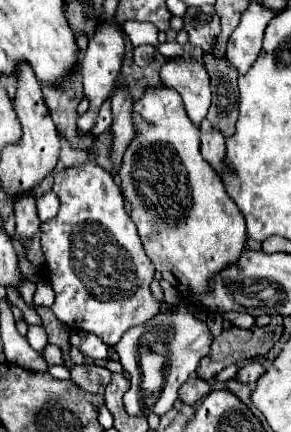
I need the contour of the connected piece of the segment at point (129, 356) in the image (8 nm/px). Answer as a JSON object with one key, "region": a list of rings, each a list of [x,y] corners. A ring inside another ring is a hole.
{"region":[[[180,306],[176,312],[164,312],[164,314],[156,314],[154,318],[150,318],[146,324],[134,326],[130,328],[122,340],[116,346],[116,352],[120,356],[120,362],[124,366],[124,370],[130,372],[130,380],[132,386],[130,390],[124,394],[124,408],[130,416],[148,416],[148,414],[156,414],[162,416],[166,414],[172,404],[178,398],[178,388],[196,372],[198,362],[210,352],[210,344],[212,344],[212,334],[208,330],[208,326],[200,320],[194,318],[194,312],[188,310],[186,306]],[[142,352],[158,352],[166,358],[164,364],[164,388],[160,390],[158,398],[154,400],[154,404],[144,406],[142,402],[142,390],[140,390],[140,382],[142,382],[142,372],[140,372],[140,354]]]}

